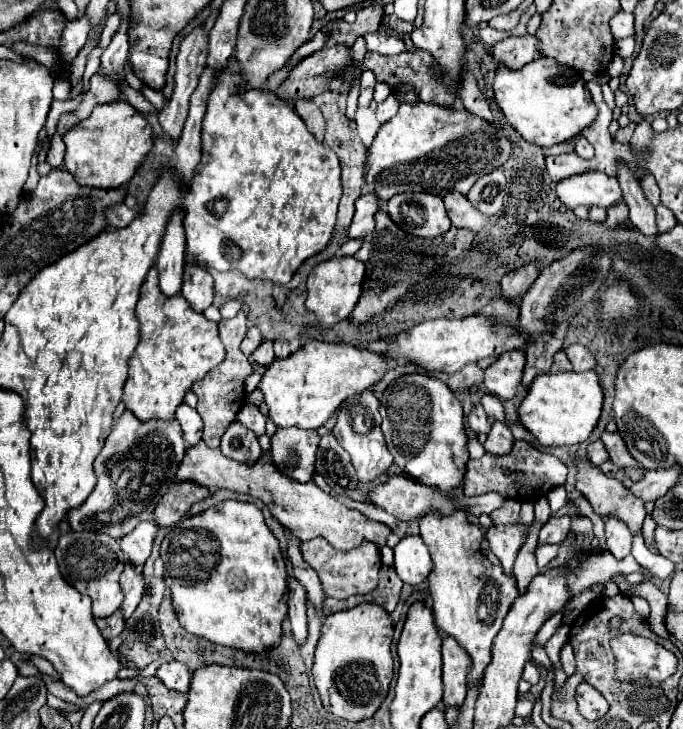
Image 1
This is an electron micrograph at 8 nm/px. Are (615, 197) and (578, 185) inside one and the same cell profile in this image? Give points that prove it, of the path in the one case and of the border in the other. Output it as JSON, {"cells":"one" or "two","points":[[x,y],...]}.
{"cells":"one","points":[[594,193]]}

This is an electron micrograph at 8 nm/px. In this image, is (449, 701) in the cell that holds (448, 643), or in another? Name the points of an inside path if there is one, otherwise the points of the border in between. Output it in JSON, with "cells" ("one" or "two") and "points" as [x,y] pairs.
{"cells":"one","points":[[450,672]]}

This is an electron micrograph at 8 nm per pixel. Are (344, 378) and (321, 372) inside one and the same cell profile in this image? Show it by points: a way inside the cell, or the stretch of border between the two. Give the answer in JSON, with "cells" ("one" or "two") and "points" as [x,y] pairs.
{"cells":"one","points":[[333,376]]}

